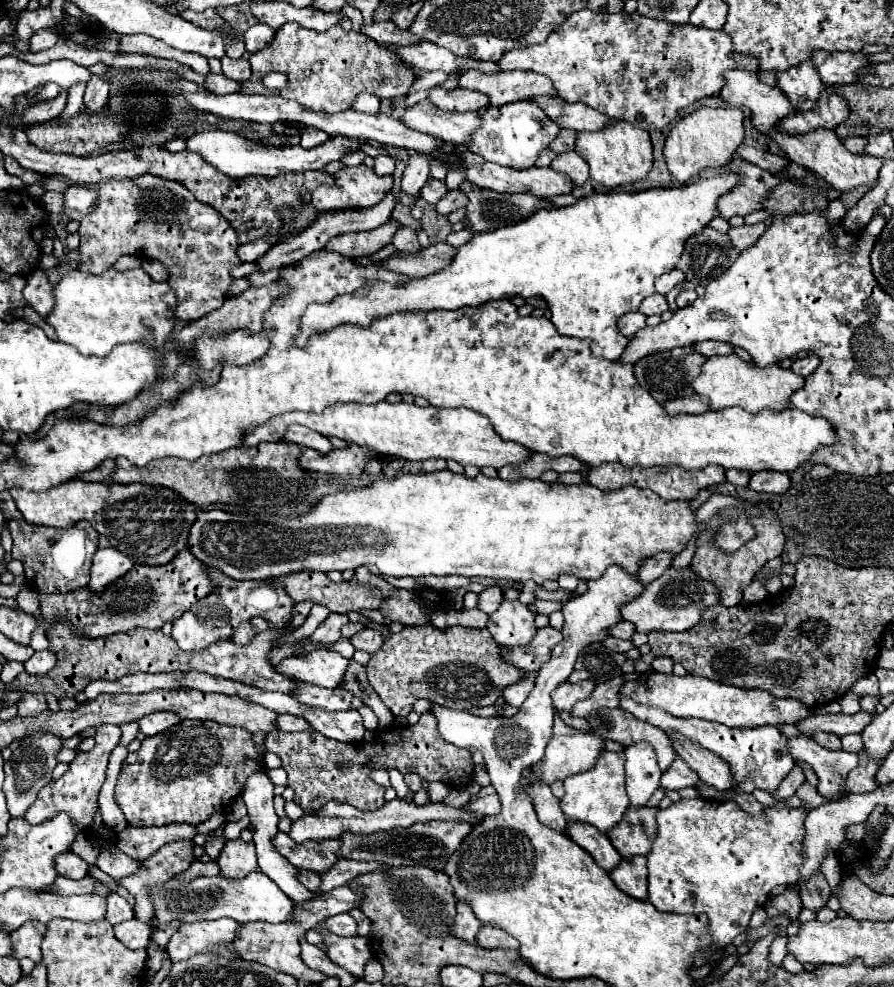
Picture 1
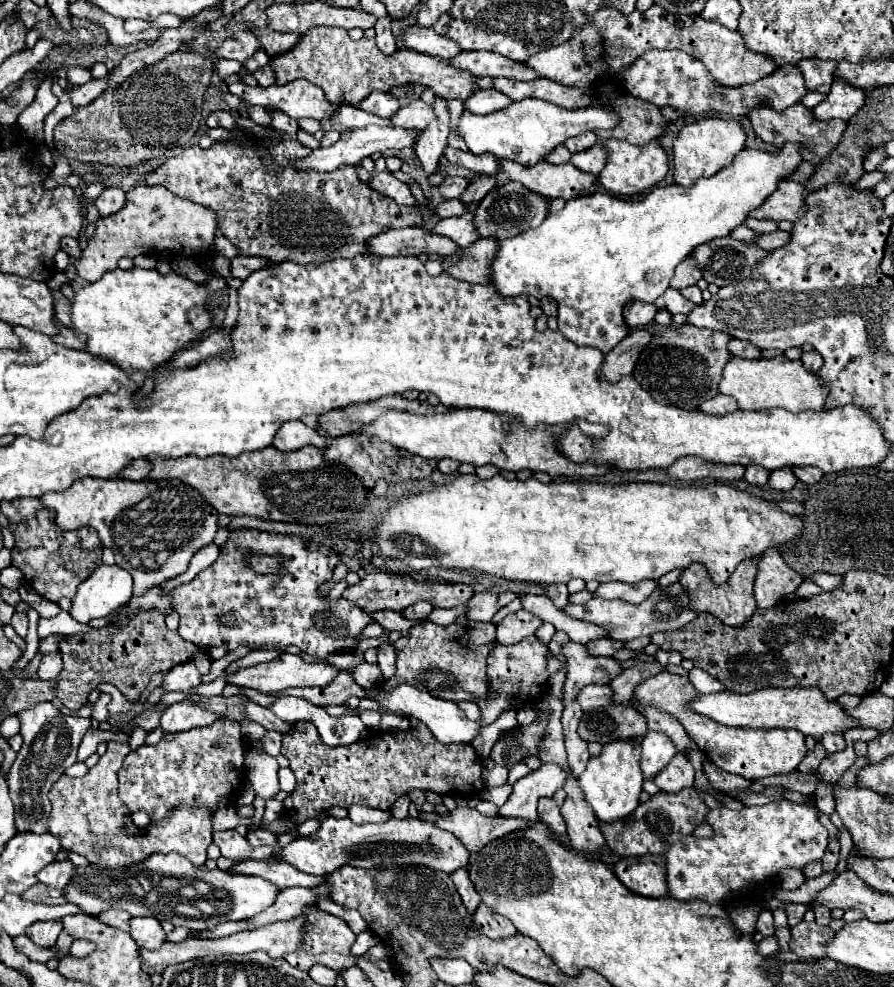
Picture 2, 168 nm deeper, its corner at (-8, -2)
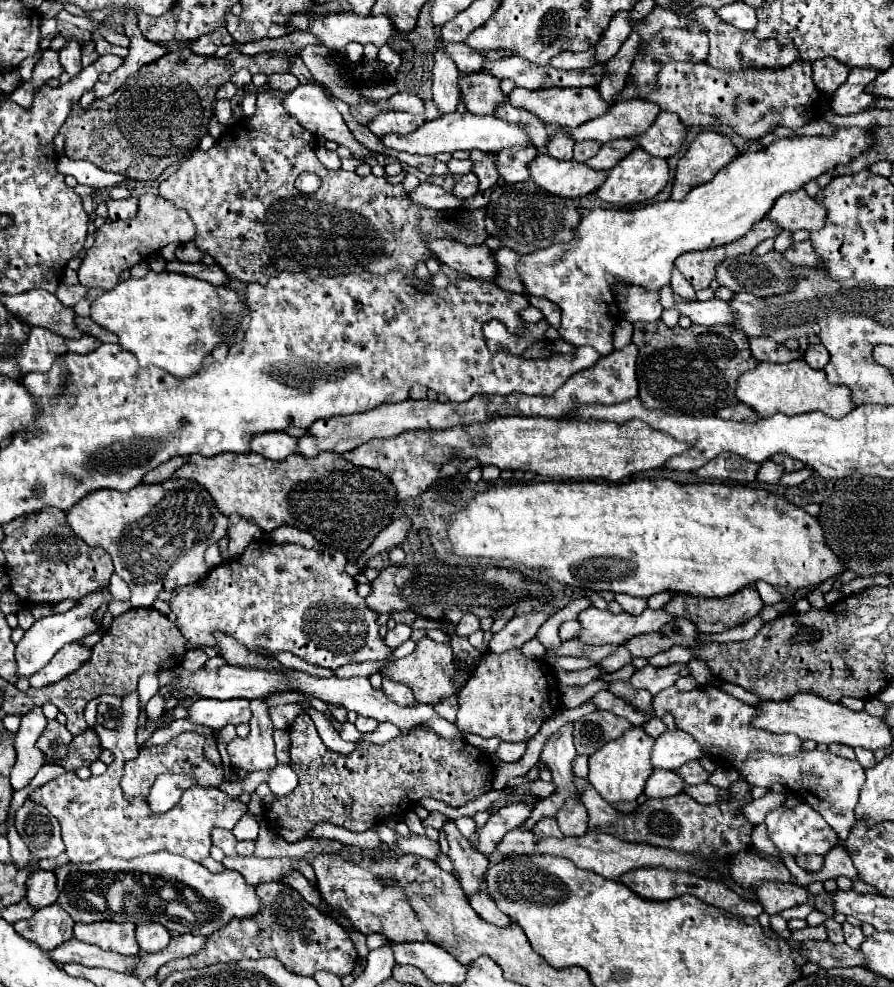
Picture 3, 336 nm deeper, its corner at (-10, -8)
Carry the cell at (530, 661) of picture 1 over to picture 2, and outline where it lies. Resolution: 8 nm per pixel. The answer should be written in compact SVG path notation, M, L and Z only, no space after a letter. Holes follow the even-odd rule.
M528 637L522 639L520 643L514 645L496 645L492 649L492 655L488 657L488 677L492 677L490 681L494 685L490 685L490 697L478 701L478 707L482 711L482 721L480 725L488 725L492 721L496 721L496 717L502 711L508 709L518 709L522 705L508 705L510 699L526 699L526 701L534 701L542 695L546 683L548 683L548 673L546 673L546 663L548 663L548 647L536 637Z

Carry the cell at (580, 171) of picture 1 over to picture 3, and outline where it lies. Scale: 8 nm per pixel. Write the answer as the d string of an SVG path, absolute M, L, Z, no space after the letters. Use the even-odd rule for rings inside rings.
M616 139L616 141L604 143L600 151L590 161L586 161L586 165L592 169L612 169L620 159L624 159L636 147L638 147L638 141L634 139Z

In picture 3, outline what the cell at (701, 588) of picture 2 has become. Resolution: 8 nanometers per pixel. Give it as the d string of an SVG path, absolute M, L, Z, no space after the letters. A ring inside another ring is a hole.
M744 587L742 591L734 593L734 595L728 595L724 599L702 599L702 597L694 597L694 595L674 595L666 605L664 605L664 611L670 613L670 615L676 615L676 613L682 613L680 617L686 617L690 621L694 621L698 633L704 633L704 635L712 635L712 633L722 633L726 629L732 629L732 627L738 627L746 621L750 621L754 615L760 613L760 609L764 607L762 599L758 597L756 589L754 587Z

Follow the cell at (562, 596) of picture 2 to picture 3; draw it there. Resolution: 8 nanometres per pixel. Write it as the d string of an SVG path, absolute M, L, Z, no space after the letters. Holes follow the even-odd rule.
M530 613L530 615L520 615L514 617L512 621L506 623L502 631L498 631L492 641L490 641L490 651L492 653L504 653L510 649L520 649L526 641L530 641L538 627L548 619L546 613Z

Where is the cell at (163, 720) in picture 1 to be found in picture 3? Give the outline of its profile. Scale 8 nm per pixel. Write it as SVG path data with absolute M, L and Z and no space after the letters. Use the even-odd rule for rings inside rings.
M198 699L190 705L190 721L198 725L208 725L214 731L226 727L228 723L248 723L250 713L250 701L218 701L218 699Z

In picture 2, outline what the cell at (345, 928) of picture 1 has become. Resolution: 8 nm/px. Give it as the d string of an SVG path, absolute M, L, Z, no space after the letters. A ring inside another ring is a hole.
M320 911L320 915L312 915L312 923L308 923L304 947L284 959L300 971L308 971L316 963L338 971L340 967L356 965L356 957L350 953L354 939L356 935L344 919Z

